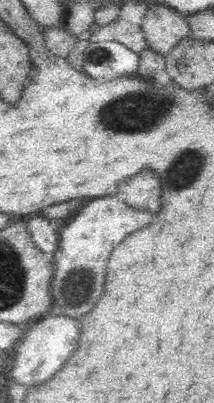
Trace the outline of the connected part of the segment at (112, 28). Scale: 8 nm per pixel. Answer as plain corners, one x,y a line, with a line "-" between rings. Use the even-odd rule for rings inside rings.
116,19
104,26
99,26
98,30
93,35
87,35
87,38
94,42
116,41
130,47
130,50
138,54
148,47
142,27
124,19

